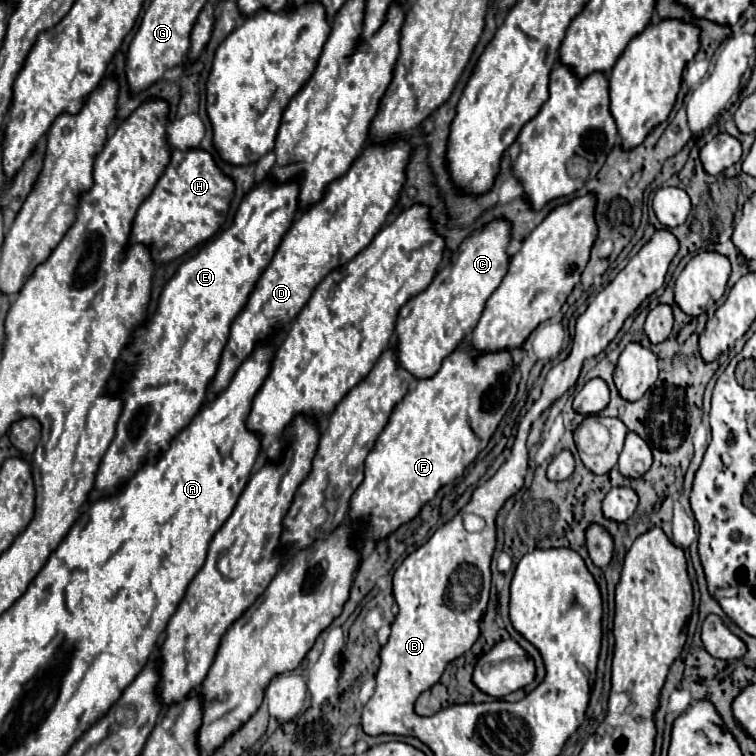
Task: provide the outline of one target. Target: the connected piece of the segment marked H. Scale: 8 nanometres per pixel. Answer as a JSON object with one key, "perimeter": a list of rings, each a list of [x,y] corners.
{"perimeter":[[[174,149],[166,171],[136,213],[130,243],[148,245],[154,263],[168,263],[198,243],[208,241],[222,227],[234,199],[234,191],[234,181],[220,171],[208,151]]]}

